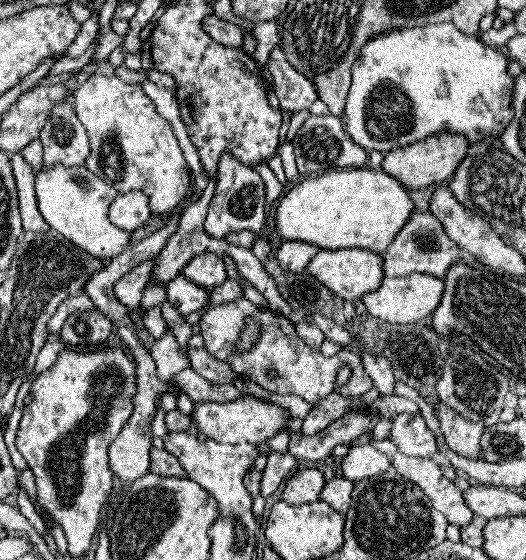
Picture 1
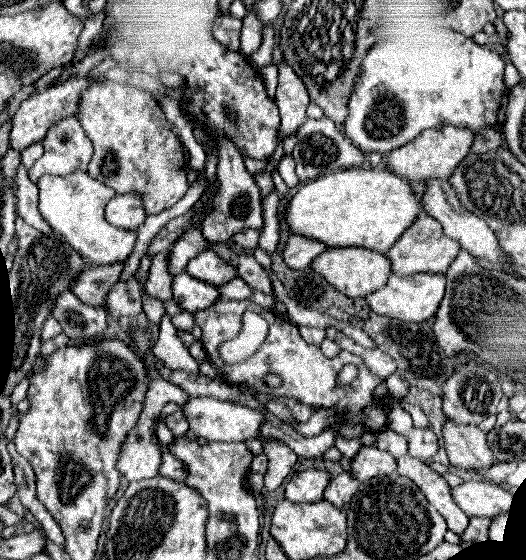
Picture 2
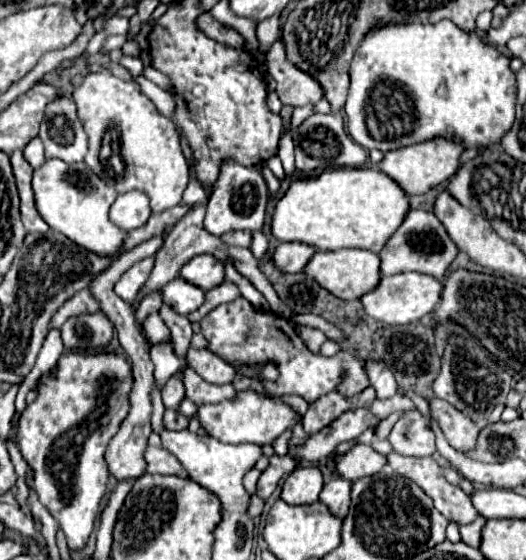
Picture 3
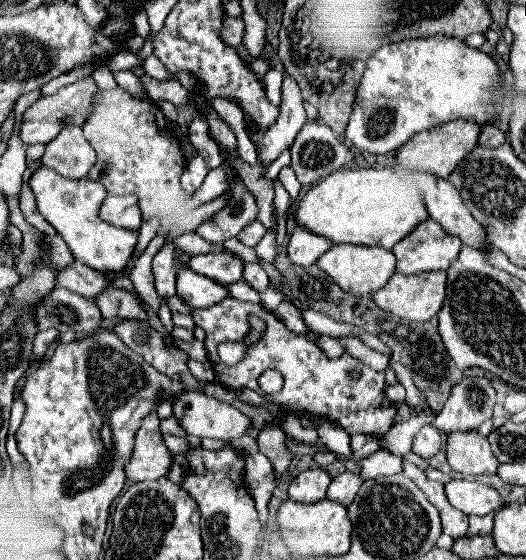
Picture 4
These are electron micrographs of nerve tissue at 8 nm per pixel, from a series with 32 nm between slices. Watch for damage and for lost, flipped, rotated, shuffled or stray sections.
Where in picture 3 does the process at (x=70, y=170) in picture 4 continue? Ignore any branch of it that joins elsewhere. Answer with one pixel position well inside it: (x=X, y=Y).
(x=64, y=138)

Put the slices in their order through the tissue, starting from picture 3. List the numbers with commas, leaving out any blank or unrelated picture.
3, 1, 2, 4

